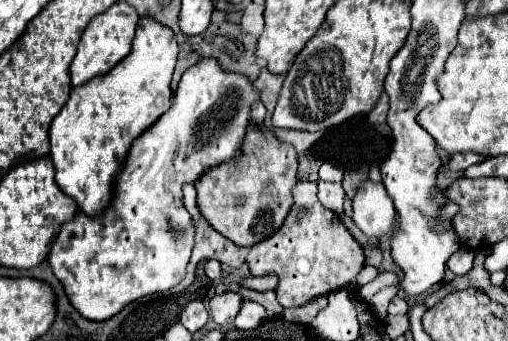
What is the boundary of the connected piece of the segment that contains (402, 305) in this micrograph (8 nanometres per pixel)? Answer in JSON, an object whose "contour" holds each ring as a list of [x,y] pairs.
{"contour":[[[394,296],[390,306],[388,306],[388,314],[390,316],[394,316],[394,314],[408,314],[408,310],[410,310],[410,306],[408,306],[408,302],[402,296]]]}

